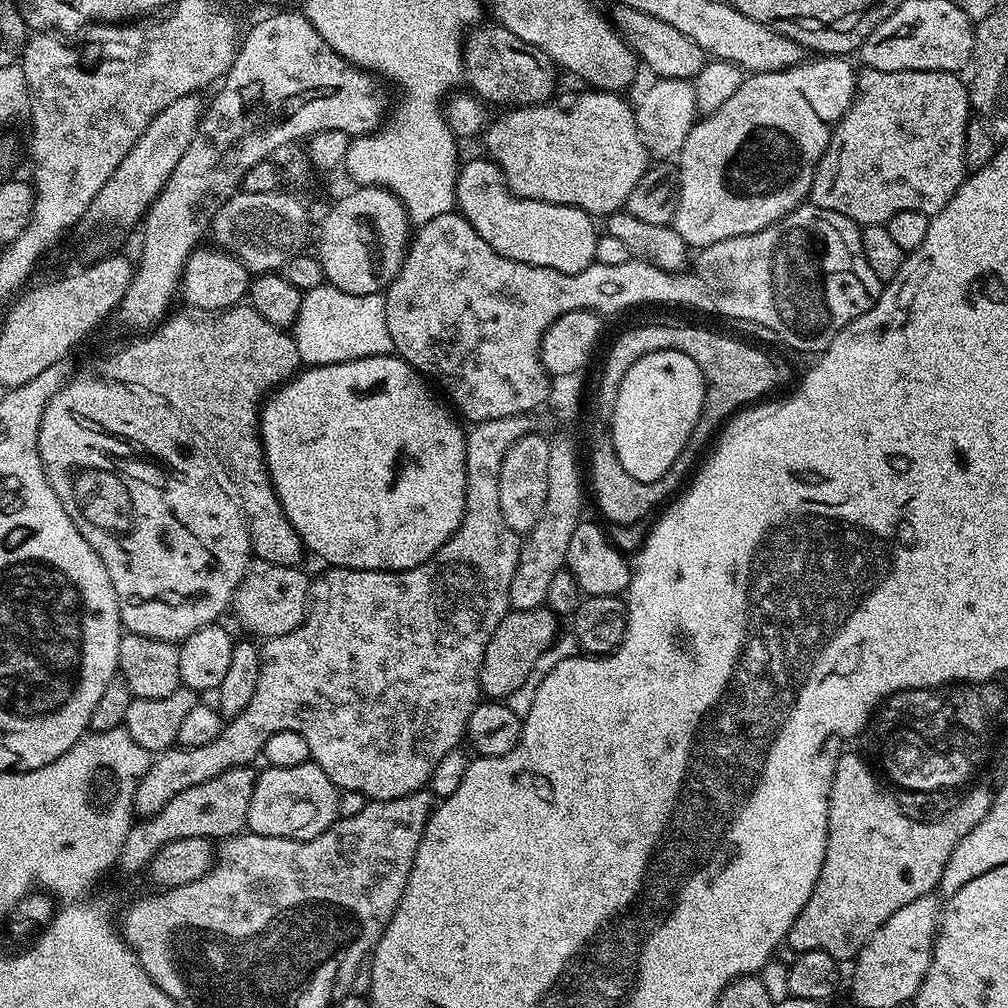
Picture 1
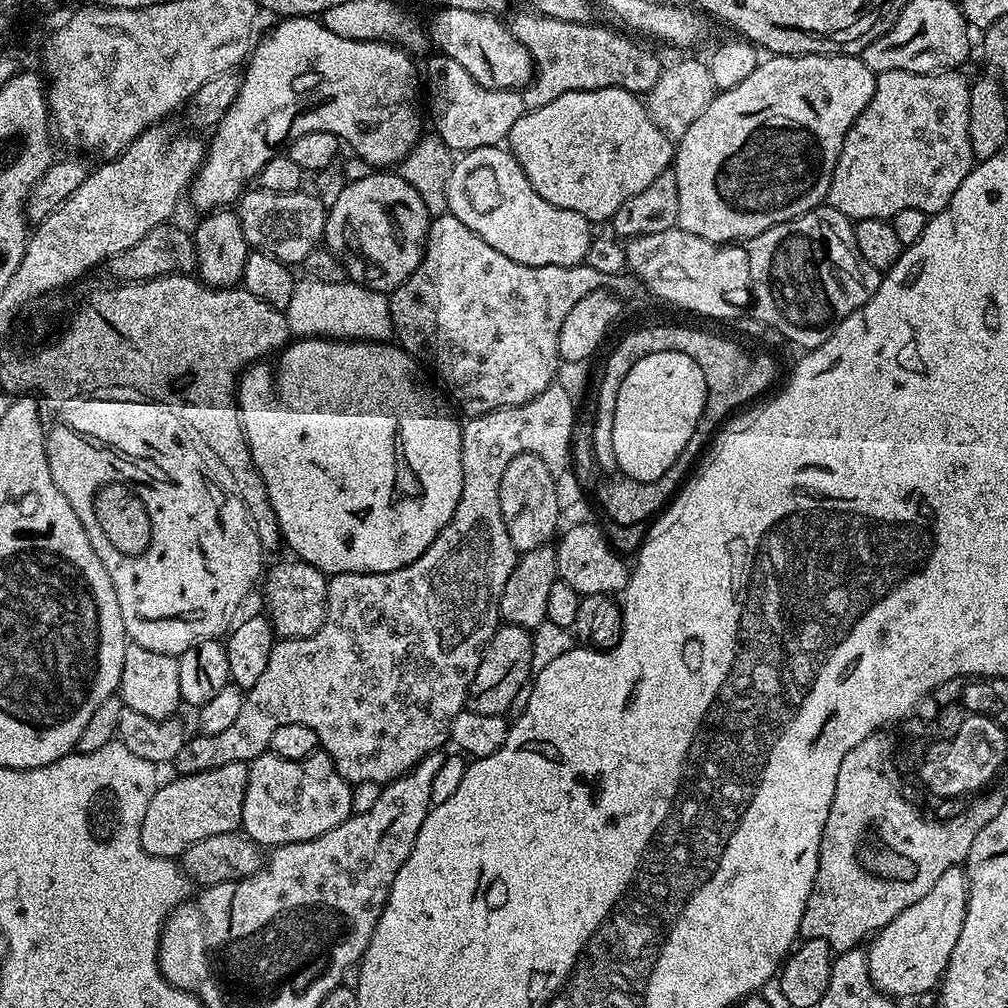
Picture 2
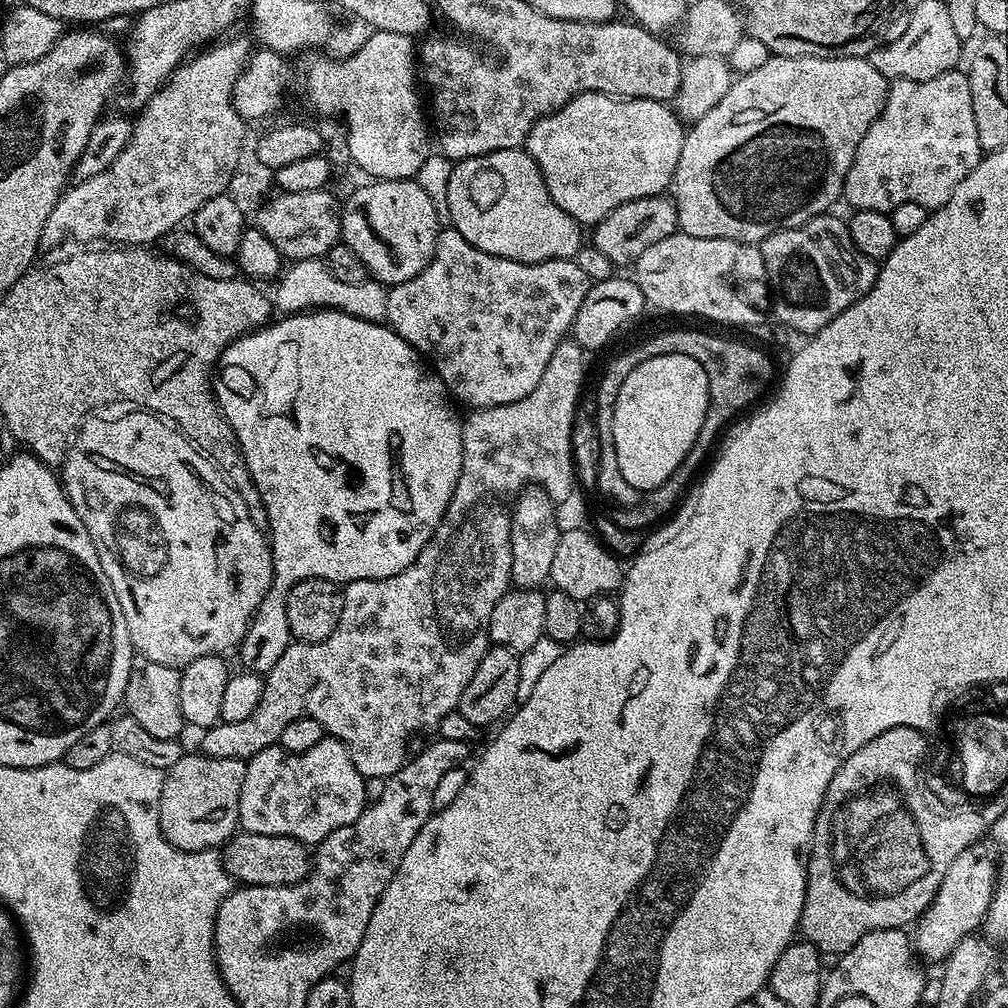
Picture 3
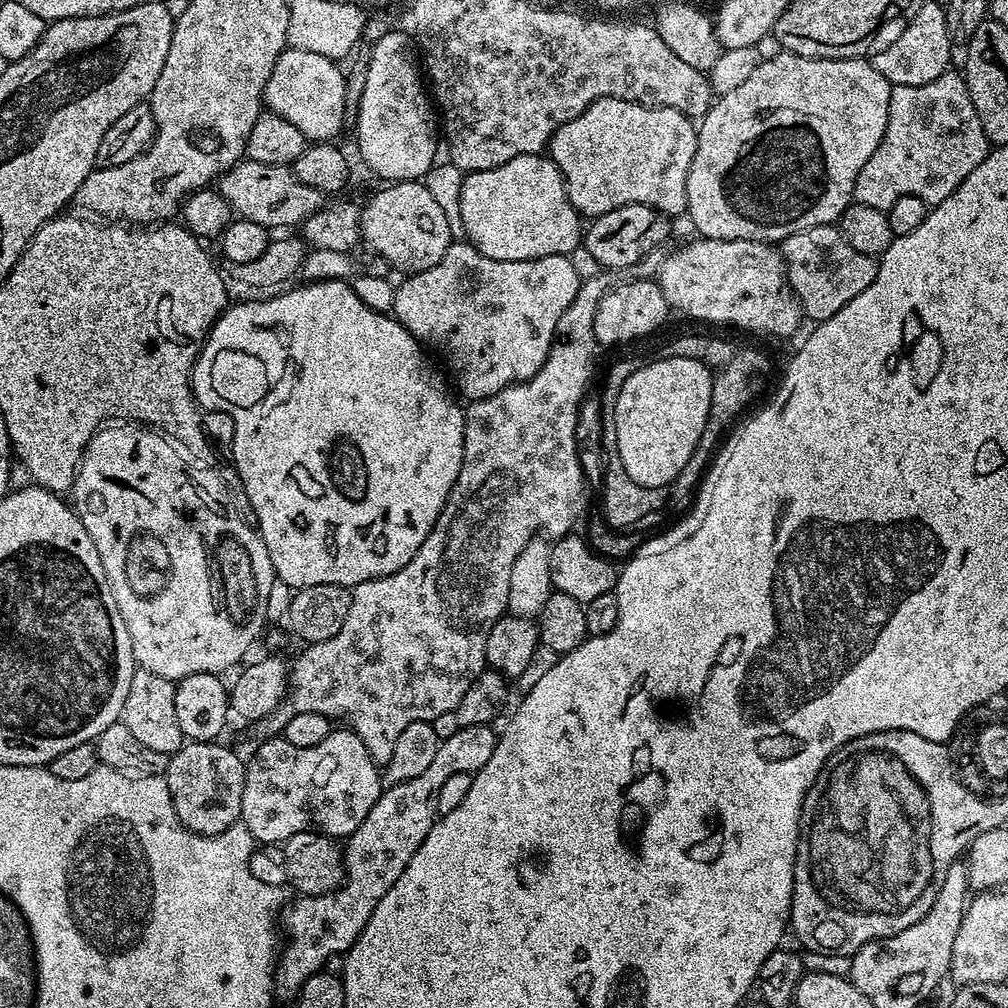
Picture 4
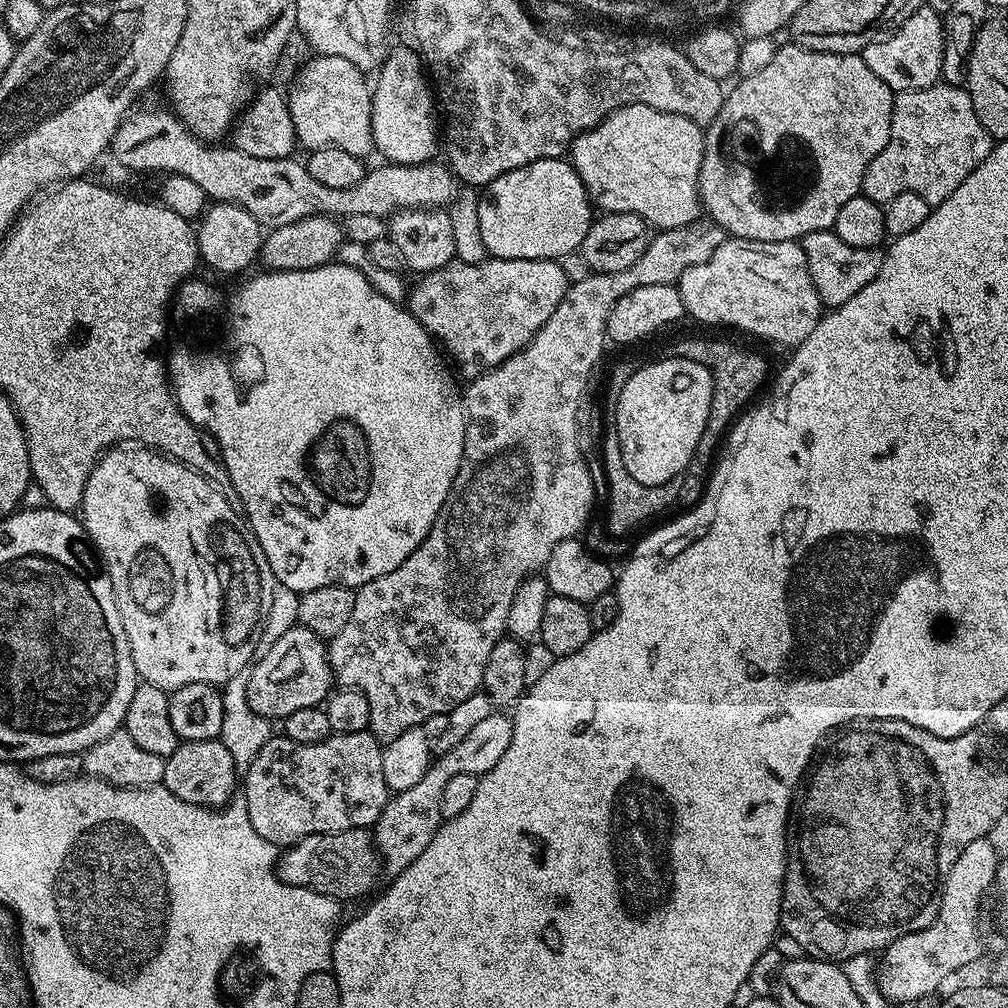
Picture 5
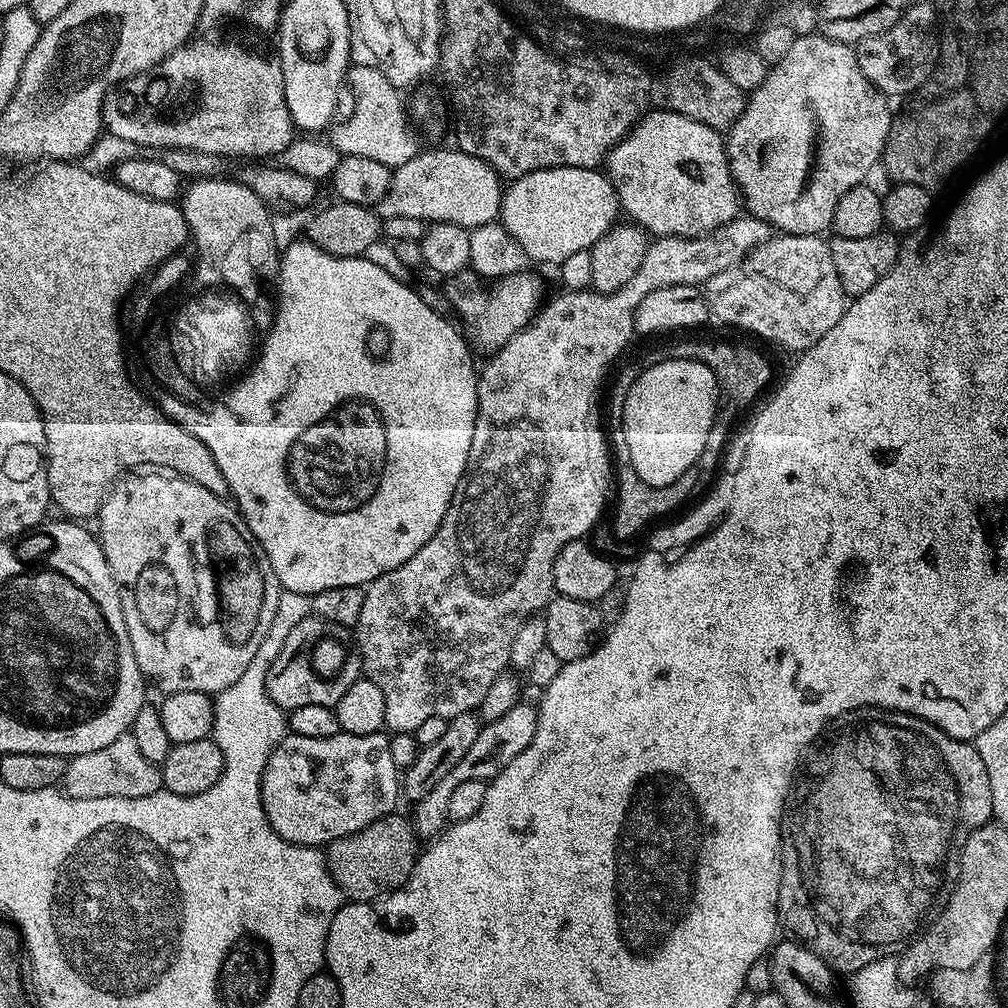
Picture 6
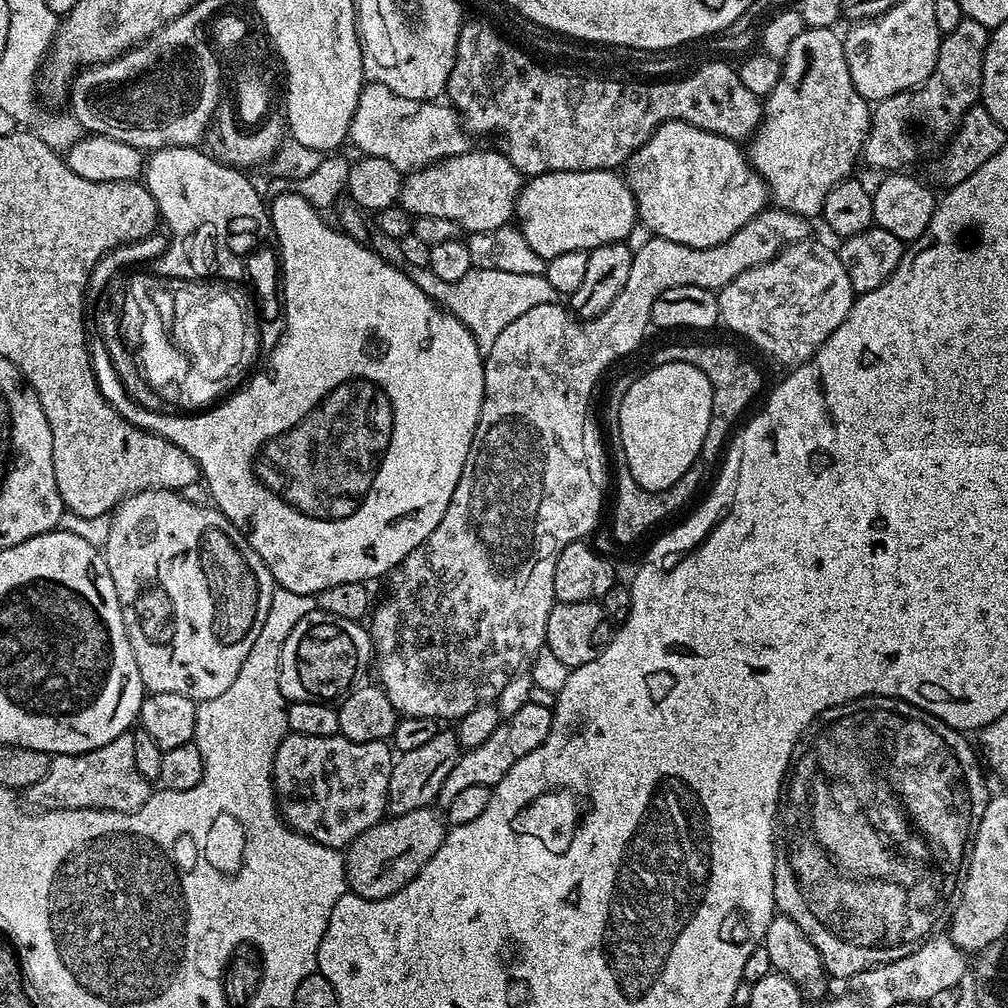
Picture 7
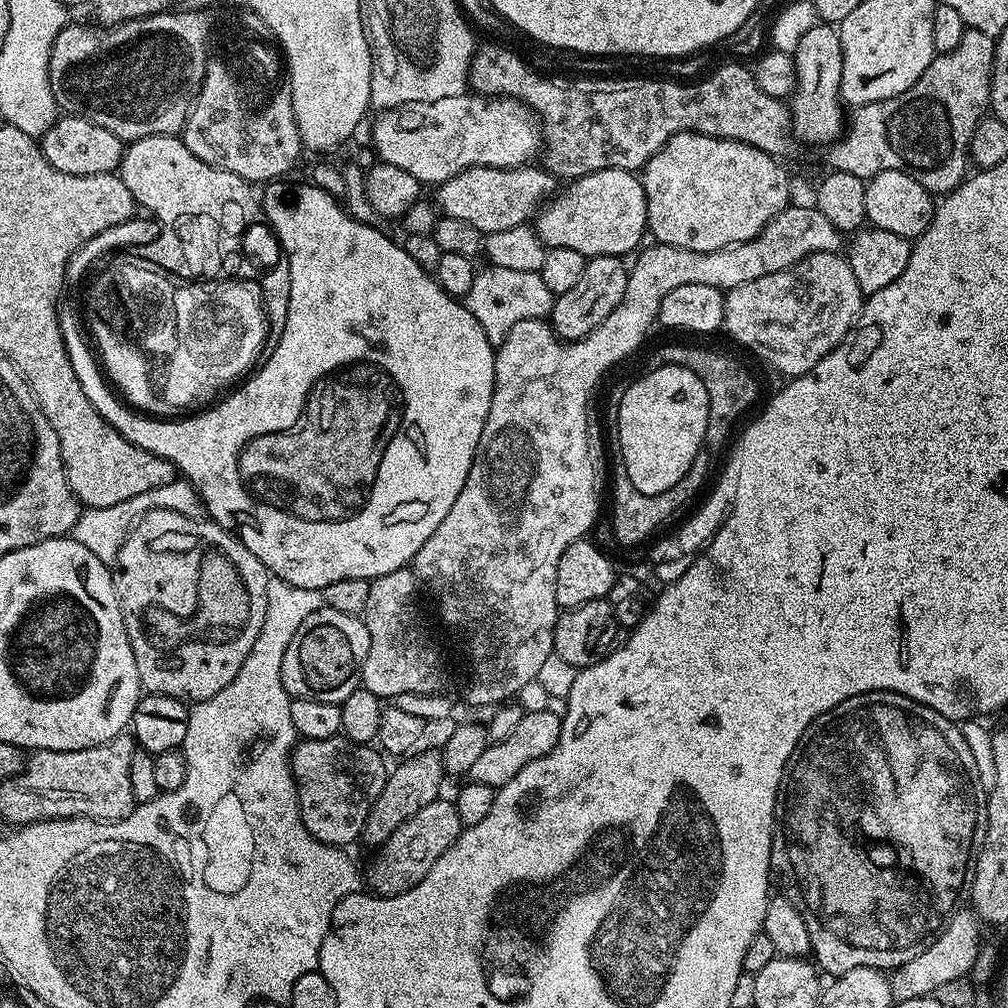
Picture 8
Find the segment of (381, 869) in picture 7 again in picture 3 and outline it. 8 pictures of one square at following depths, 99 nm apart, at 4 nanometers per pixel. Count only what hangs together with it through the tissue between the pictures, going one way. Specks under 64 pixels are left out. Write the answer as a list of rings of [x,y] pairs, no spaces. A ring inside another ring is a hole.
[[[241,831],[222,848],[224,869],[244,886],[286,886],[302,882],[312,871],[309,845],[289,836]]]

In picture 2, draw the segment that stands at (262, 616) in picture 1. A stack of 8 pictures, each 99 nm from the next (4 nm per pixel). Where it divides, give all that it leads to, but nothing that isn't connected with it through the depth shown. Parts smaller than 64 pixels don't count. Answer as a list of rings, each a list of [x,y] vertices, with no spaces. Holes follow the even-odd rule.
[[[289,559],[289,564],[276,564],[267,573],[264,584],[264,596],[268,599],[268,608],[272,611],[272,628],[277,637],[285,640],[301,640],[312,636],[324,624],[328,617],[328,581],[329,577],[319,572],[305,560]]]

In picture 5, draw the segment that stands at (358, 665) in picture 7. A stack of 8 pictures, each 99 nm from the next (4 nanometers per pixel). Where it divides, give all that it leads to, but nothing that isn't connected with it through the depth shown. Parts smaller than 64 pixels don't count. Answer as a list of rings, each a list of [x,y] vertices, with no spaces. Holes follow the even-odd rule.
[[[297,626],[286,630],[286,634],[282,634],[282,638],[278,638],[278,642],[274,642],[274,646],[270,646],[270,650],[251,665],[246,686],[246,702],[250,710],[254,710],[254,714],[265,716],[270,722],[280,722],[285,716],[294,714],[294,710],[323,705],[333,688],[334,677],[332,668],[328,665],[328,649],[325,641],[310,630]]]

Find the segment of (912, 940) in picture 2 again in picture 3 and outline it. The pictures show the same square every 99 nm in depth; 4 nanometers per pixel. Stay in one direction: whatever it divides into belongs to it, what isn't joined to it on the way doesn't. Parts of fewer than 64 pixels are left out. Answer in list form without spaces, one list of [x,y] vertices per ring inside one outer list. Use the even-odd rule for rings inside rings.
[[[984,842],[972,844],[962,850],[962,854],[954,858],[954,862],[950,862],[950,870],[946,870],[946,878],[942,878],[936,897],[914,925],[914,951],[921,961],[947,960],[958,942],[973,935],[983,925],[992,896],[996,893],[997,875],[997,857]]]

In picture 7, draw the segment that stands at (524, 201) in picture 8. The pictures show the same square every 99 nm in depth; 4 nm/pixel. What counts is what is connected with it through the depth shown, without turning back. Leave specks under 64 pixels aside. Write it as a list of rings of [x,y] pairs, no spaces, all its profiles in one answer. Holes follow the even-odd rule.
[[[469,150],[407,173],[400,186],[398,204],[413,217],[450,218],[471,234],[505,227],[513,219],[521,187],[520,171],[503,151]]]

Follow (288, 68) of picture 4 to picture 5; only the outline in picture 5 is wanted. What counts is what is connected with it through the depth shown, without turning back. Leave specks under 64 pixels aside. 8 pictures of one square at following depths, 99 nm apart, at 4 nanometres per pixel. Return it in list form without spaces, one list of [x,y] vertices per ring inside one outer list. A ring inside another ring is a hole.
[[[319,54],[311,58],[313,60],[297,74],[292,92],[287,93],[299,147],[304,150],[337,148],[361,158],[373,155],[373,89],[364,81],[365,73],[354,66],[354,62],[346,62],[346,58]]]

